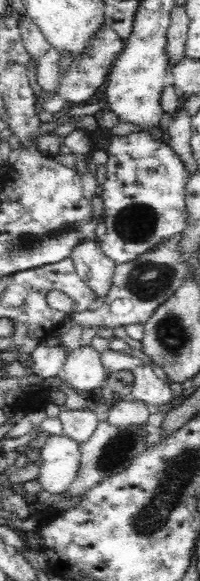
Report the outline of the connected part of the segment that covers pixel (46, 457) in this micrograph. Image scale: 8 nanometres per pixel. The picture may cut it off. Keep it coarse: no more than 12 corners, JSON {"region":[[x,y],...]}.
{"region":[[50,435],[39,485],[64,493],[81,465],[80,443]]}

